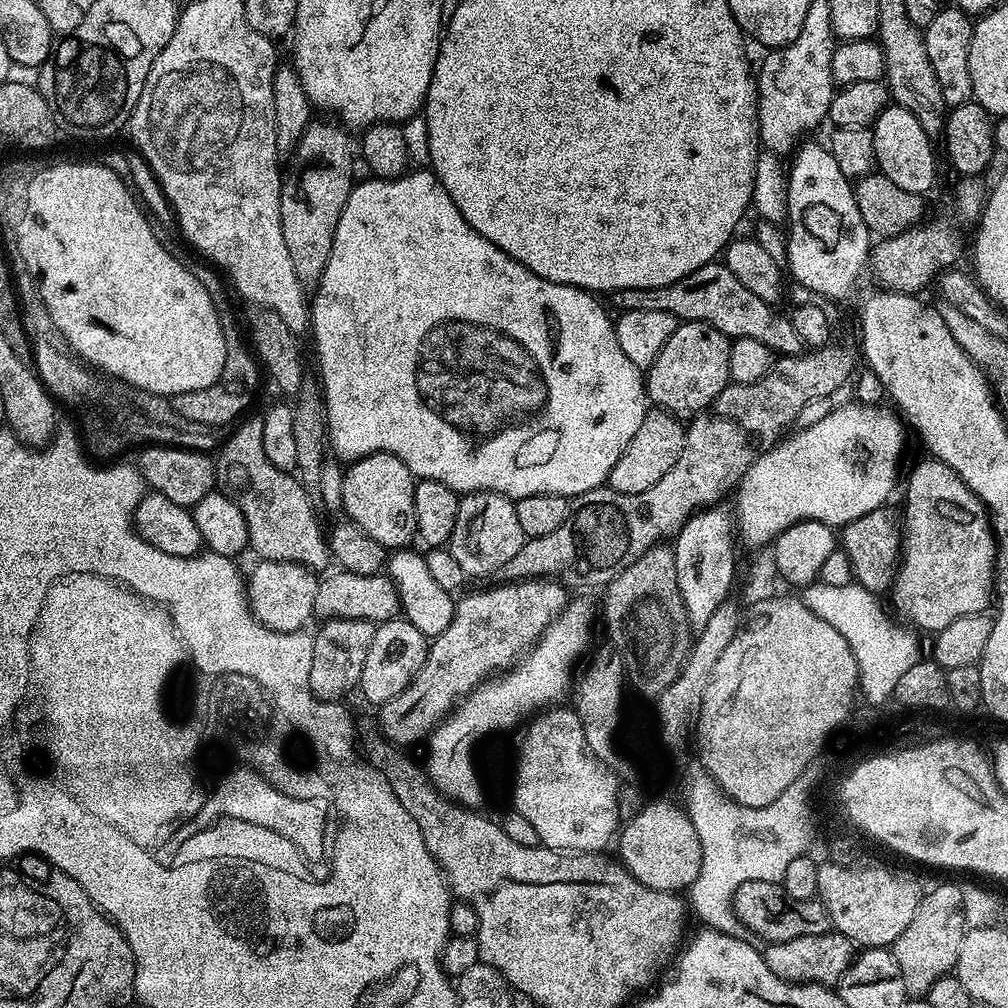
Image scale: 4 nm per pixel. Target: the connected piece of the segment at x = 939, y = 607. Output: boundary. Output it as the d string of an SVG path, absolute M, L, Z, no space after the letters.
M924 458L924 461L922 461L921 464L909 474L908 489L904 492L902 555L900 557L900 563L896 569L896 579L892 581L892 587L890 589L890 597L892 596L893 606L896 607L906 619L913 620L913 622L920 628L925 628L929 634L938 633L946 626L950 626L950 622L954 622L954 618L962 618L966 614L985 611L985 609L987 609L994 600L996 550L996 537L992 530L992 521L989 517L988 509L984 507L984 503L982 503L980 499L971 492L971 490L966 486L966 482L962 482L962 478L958 478L958 474L954 470L950 470L950 466L946 466L941 462L941 460Z

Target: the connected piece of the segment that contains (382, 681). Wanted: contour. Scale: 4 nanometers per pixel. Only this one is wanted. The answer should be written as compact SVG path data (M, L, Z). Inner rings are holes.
M397 618L387 620L385 624L376 625L374 642L370 642L370 651L366 653L366 666L362 666L362 678L358 685L361 692L373 706L390 702L390 698L398 698L406 686L422 670L428 657L429 637L418 630L409 620Z

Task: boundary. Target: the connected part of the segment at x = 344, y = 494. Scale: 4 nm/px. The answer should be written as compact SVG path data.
M375 452L351 461L343 469L344 481L340 484L340 504L343 515L354 521L374 542L382 542L389 550L400 550L414 540L414 490L417 477L394 454Z

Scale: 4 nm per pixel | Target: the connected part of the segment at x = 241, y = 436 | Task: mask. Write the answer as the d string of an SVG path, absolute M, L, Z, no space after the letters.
M244 418L235 425L236 433L229 435L218 449L216 461L216 479L224 495L232 499L242 510L242 518L246 518L246 530L251 551L256 551L264 562L279 562L282 564L298 564L309 570L327 569L330 564L330 553L325 529L320 529L316 521L316 512L312 509L312 500L308 492L295 479L293 473L278 470L266 458L266 449L262 447L262 419Z

